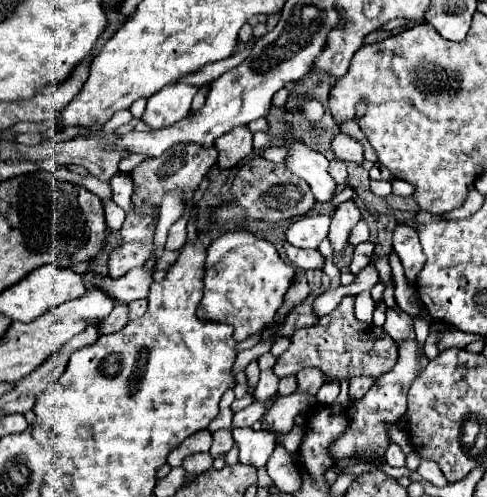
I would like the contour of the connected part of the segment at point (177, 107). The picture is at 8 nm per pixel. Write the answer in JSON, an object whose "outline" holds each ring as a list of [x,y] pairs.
{"outline":[[[183,82],[165,86],[163,90],[159,90],[159,94],[153,94],[147,100],[147,108],[141,120],[151,128],[165,128],[187,118],[191,100],[197,92],[199,92],[197,86],[183,84]]]}

